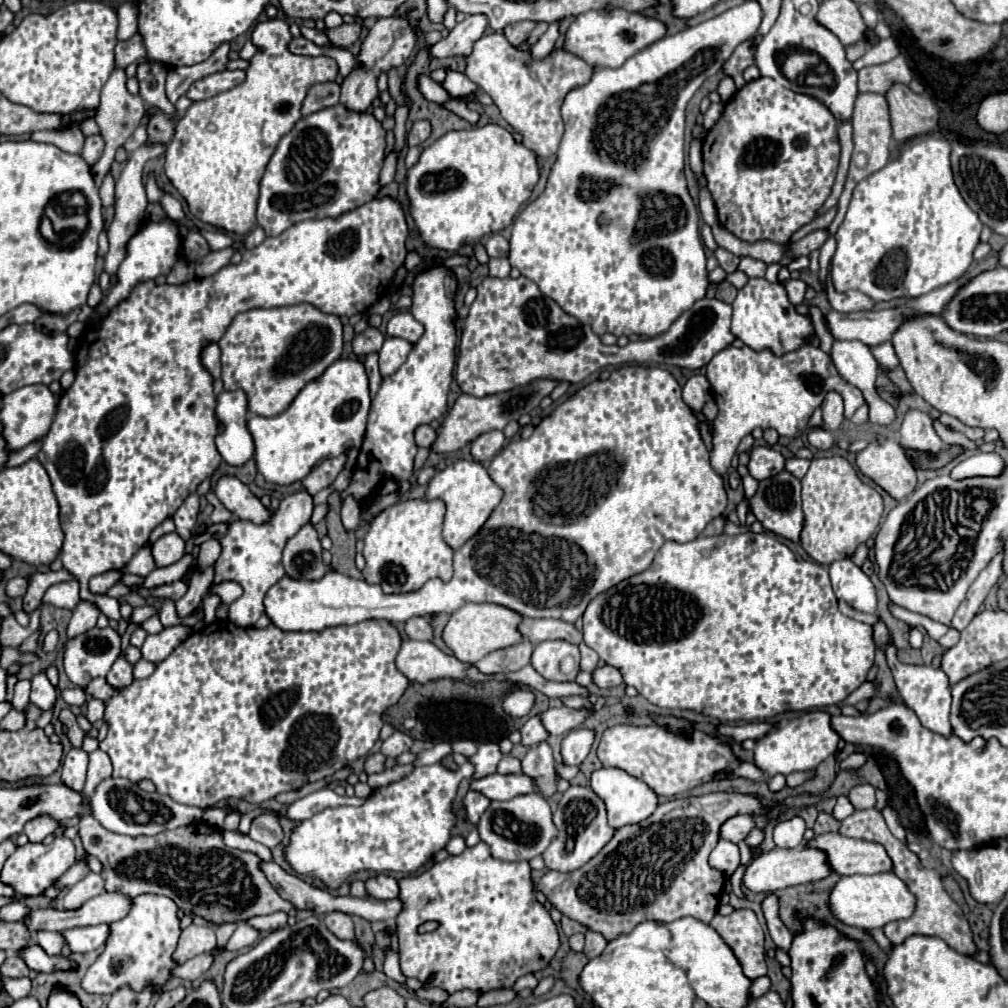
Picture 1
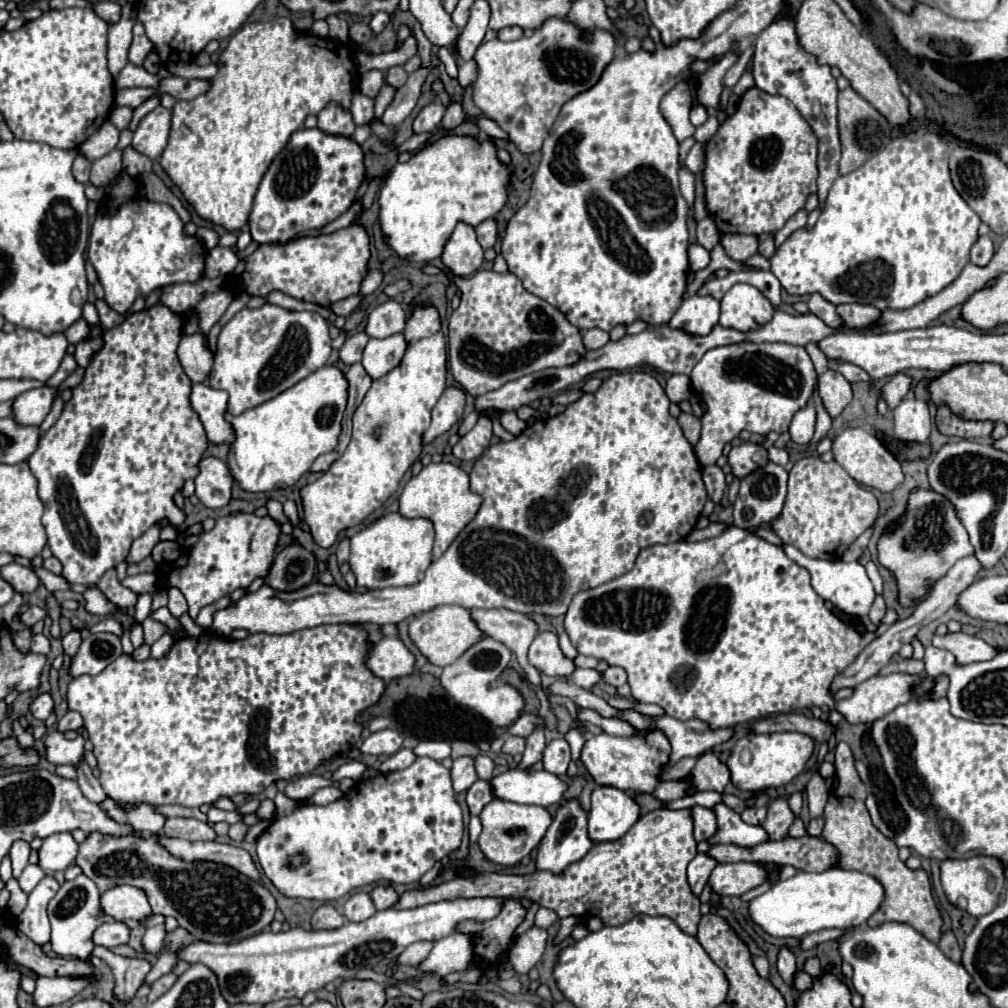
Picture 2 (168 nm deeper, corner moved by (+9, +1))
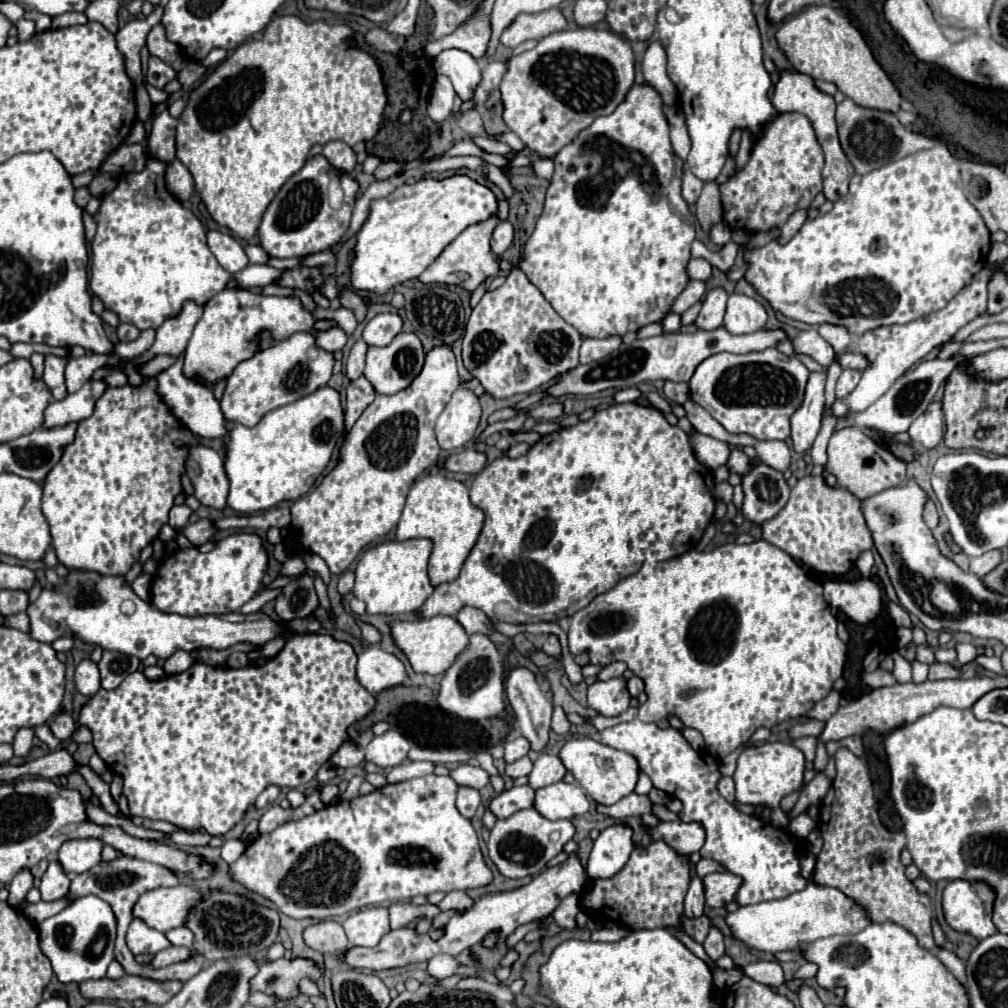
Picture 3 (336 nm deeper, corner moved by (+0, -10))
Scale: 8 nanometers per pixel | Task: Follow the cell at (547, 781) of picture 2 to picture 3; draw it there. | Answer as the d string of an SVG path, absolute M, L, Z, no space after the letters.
M556 782L534 792L532 808L548 820L574 818L588 810L588 798L578 784Z

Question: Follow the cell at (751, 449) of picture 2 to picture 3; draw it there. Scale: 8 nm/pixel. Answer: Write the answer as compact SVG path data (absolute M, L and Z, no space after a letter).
M732 450L730 460L728 460L728 468L730 468L730 472L736 472L742 476L752 470L752 460L742 450Z

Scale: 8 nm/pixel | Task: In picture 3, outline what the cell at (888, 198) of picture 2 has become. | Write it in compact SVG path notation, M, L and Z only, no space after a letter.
M940 144L894 160L870 174L854 174L848 194L834 202L828 214L806 220L786 246L772 240L758 250L744 250L744 258L750 262L746 282L750 282L774 310L806 324L842 324L850 334L860 336L878 326L908 324L938 312L982 270L988 252L990 230L962 192L958 160Z

